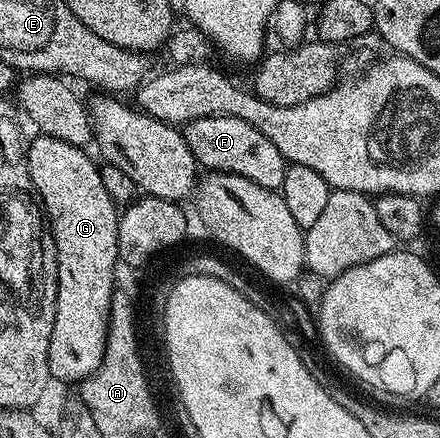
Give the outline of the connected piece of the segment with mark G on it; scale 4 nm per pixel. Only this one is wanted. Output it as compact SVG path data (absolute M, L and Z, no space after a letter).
M38 135L35 141L29 142L27 151L28 171L34 184L34 192L41 201L41 208L46 211L50 220L48 232L54 237L54 246L58 256L58 298L54 326L50 336L50 375L55 382L75 381L81 383L94 374L104 359L106 332L110 318L110 304L116 288L113 268L118 262L118 219L119 206L104 191L102 170L92 158L86 154L85 148L64 143L49 135Z

